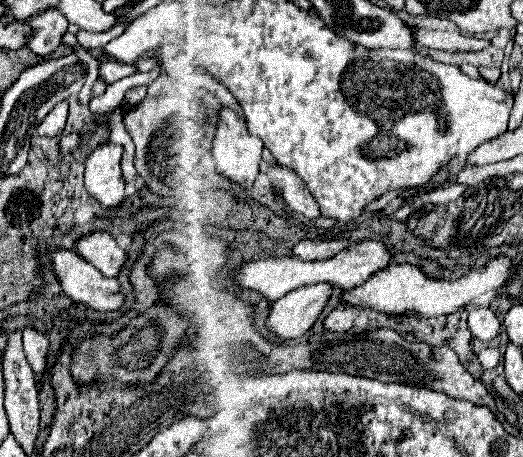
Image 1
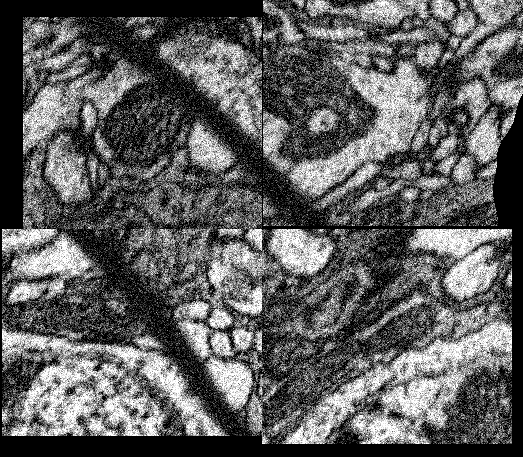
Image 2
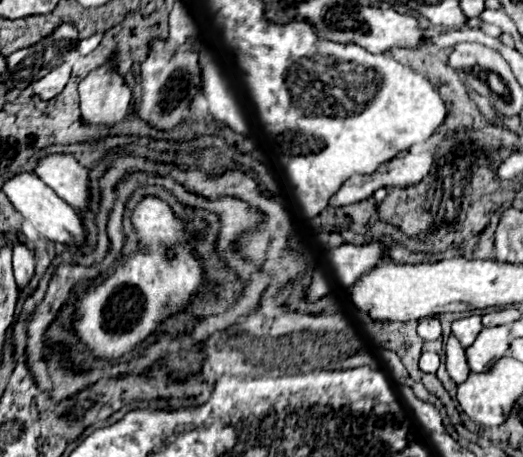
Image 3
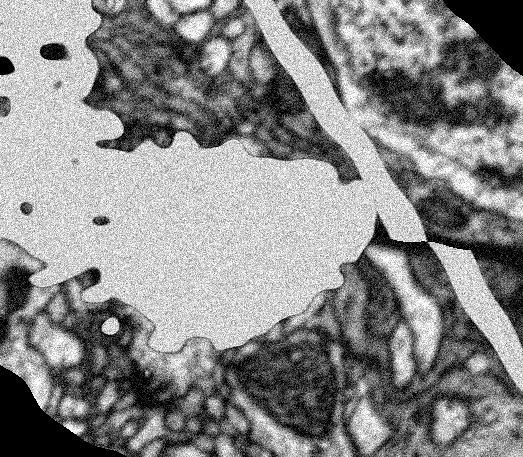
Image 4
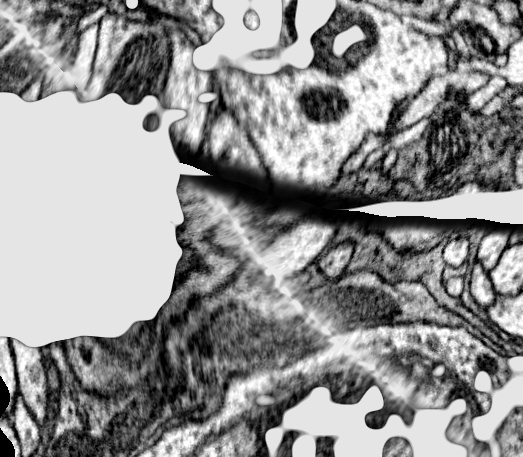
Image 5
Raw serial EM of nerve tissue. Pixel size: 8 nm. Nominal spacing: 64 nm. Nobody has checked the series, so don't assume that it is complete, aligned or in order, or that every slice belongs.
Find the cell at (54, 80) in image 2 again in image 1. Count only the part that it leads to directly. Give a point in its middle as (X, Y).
(115, 96)

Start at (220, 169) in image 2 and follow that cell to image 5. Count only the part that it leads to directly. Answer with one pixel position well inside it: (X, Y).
(190, 90)

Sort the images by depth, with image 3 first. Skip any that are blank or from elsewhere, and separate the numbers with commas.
3, 5, 1, 2, 4

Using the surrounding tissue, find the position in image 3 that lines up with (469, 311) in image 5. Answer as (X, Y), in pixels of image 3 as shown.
(444, 393)

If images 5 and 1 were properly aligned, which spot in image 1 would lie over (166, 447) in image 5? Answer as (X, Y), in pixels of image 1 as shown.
(155, 449)

